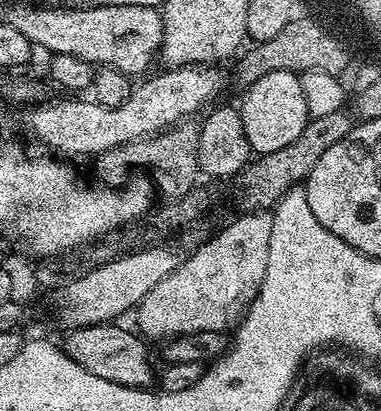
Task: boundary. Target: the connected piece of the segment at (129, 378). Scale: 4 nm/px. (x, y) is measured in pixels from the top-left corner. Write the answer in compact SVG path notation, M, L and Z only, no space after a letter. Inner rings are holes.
M120 322L100 323L99 325L87 325L86 327L74 327L63 342L63 350L71 361L83 365L87 373L95 373L95 377L103 377L103 381L111 381L115 385L124 387L139 387L149 389L155 383L155 371L145 356L146 340L140 334L128 331L120 327Z

